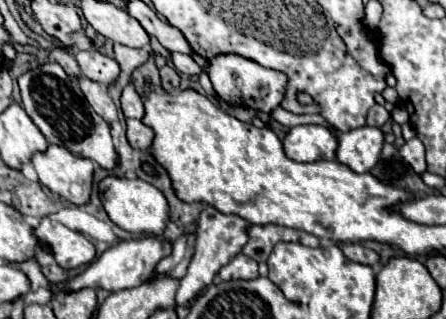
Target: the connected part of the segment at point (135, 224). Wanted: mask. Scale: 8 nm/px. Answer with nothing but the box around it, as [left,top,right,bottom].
[99,176,169,234]

